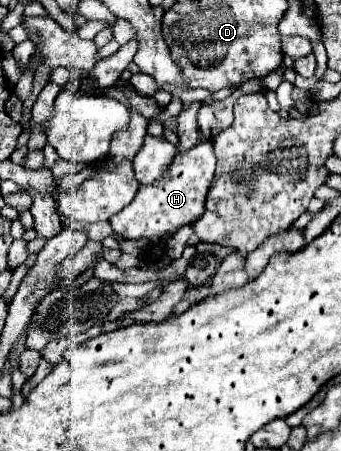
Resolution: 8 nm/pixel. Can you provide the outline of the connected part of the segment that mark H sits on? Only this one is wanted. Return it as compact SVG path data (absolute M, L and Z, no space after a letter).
M209 141L195 145L193 149L179 153L169 173L157 181L157 185L141 185L135 199L109 221L113 231L127 239L147 239L147 253L153 259L161 259L167 249L167 237L181 225L189 225L205 211L205 197L215 173L215 153Z

